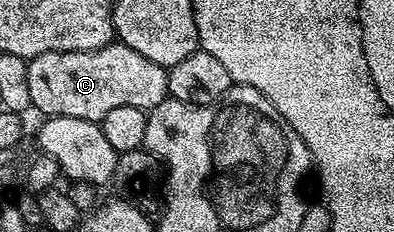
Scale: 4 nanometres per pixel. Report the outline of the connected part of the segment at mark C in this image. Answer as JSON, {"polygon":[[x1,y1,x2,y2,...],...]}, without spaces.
{"polygon":[[114,41,108,43,105,47,100,47,97,51,48,51,42,55,37,55,34,59,28,60,29,68,27,69,27,86,31,89,31,101,36,110,42,111,42,116,62,115,63,117,83,117,92,123,100,123,103,117,107,117,107,113,111,113,111,109,115,109,118,105,135,105,135,109,143,109,147,113,152,111,154,107,158,107,165,99,169,98,169,72,166,68,161,67,155,61,147,61,147,57,143,57,143,53,135,53,135,49,131,49,126,43]]}

